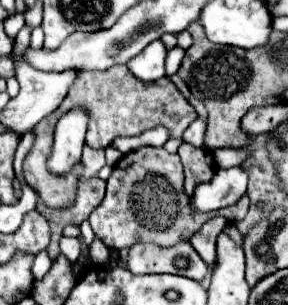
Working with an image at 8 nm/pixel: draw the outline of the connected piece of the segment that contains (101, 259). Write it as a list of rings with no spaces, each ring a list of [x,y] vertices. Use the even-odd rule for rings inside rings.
[[[94,239],[92,247],[90,247],[90,255],[92,255],[92,263],[94,265],[104,265],[110,259],[108,247],[104,243],[100,243],[100,239]]]

